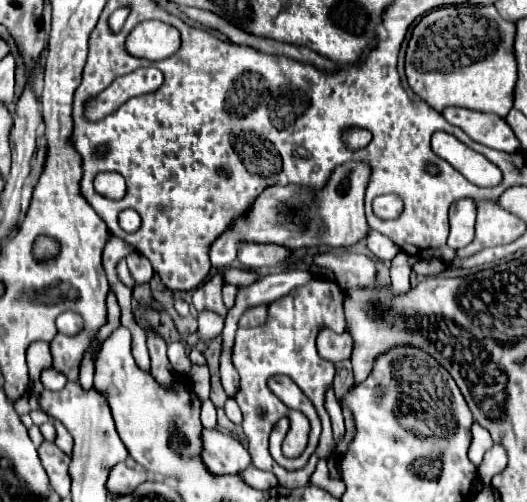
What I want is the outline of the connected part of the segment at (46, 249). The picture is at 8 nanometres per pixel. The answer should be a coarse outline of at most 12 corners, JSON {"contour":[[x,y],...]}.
{"contour":[[38,236],[34,258],[44,262],[58,256],[60,244],[50,236]]}

